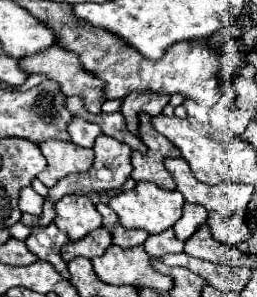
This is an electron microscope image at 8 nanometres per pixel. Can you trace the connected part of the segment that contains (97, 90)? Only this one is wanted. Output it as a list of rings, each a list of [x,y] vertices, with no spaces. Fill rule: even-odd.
[[[54,44],[44,52],[22,58],[20,64],[28,74],[46,74],[56,80],[66,96],[82,96],[88,112],[102,112],[102,104],[106,102],[104,82],[94,74],[86,72],[86,68],[80,64],[78,54]]]

